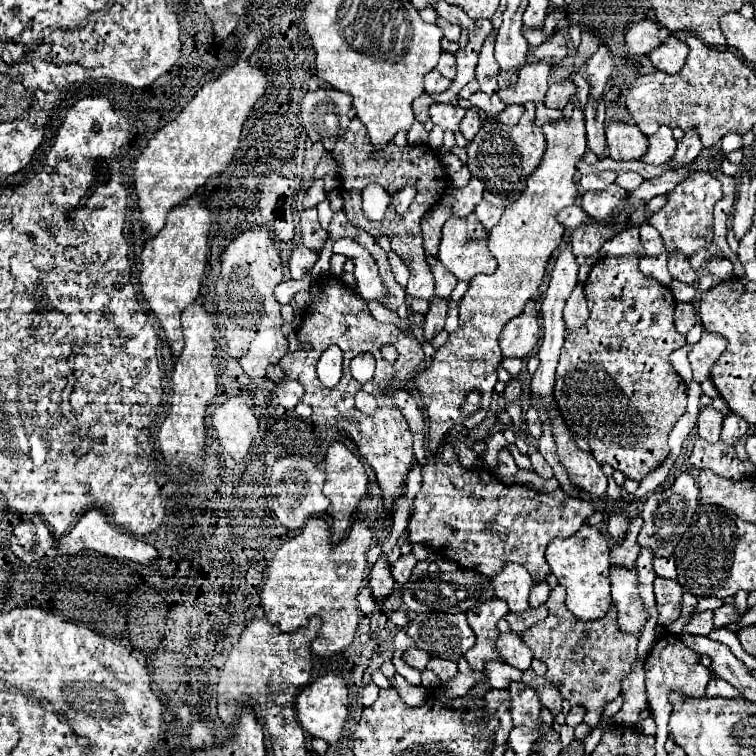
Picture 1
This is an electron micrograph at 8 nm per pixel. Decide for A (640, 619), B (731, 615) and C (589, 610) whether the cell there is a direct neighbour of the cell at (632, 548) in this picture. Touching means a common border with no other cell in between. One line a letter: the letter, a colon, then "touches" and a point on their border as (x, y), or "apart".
A: touches (622, 565)
B: apart
C: touches (609, 555)

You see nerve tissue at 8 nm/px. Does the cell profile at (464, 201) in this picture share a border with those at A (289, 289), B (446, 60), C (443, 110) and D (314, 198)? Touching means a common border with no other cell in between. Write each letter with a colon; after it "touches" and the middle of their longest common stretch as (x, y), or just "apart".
A: apart
B: apart
C: apart
D: apart

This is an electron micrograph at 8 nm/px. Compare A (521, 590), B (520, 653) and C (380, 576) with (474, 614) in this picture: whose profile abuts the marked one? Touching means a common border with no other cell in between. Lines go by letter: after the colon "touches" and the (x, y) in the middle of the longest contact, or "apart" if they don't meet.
A: touches (504, 601)
B: touches (494, 648)
C: apart

